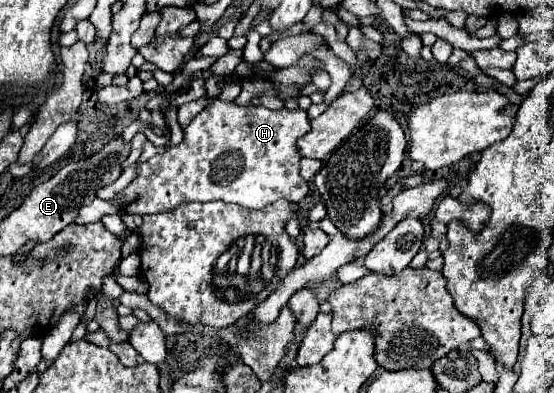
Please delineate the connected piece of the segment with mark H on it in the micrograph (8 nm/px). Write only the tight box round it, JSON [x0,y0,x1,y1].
[74,100,310,224]

